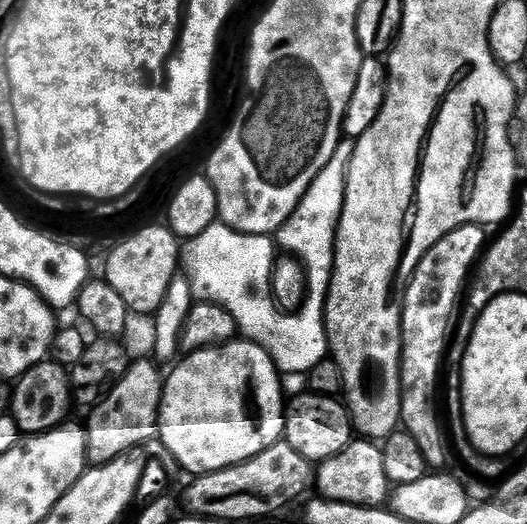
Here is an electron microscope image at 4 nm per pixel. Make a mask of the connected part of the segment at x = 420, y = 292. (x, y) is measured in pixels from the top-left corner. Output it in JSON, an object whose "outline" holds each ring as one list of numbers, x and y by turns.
{"outline":[[466,224,445,234,445,238,441,238,441,242,437,242,421,258,414,274,411,275,411,281,403,291,403,357,399,359,401,424,417,442,428,469,431,470,446,469,443,467,447,464,447,452,449,456,449,440,437,411,441,357,447,351,453,317,456,315,461,293,468,283,469,273,484,251,483,232,484,229,480,225]]}

